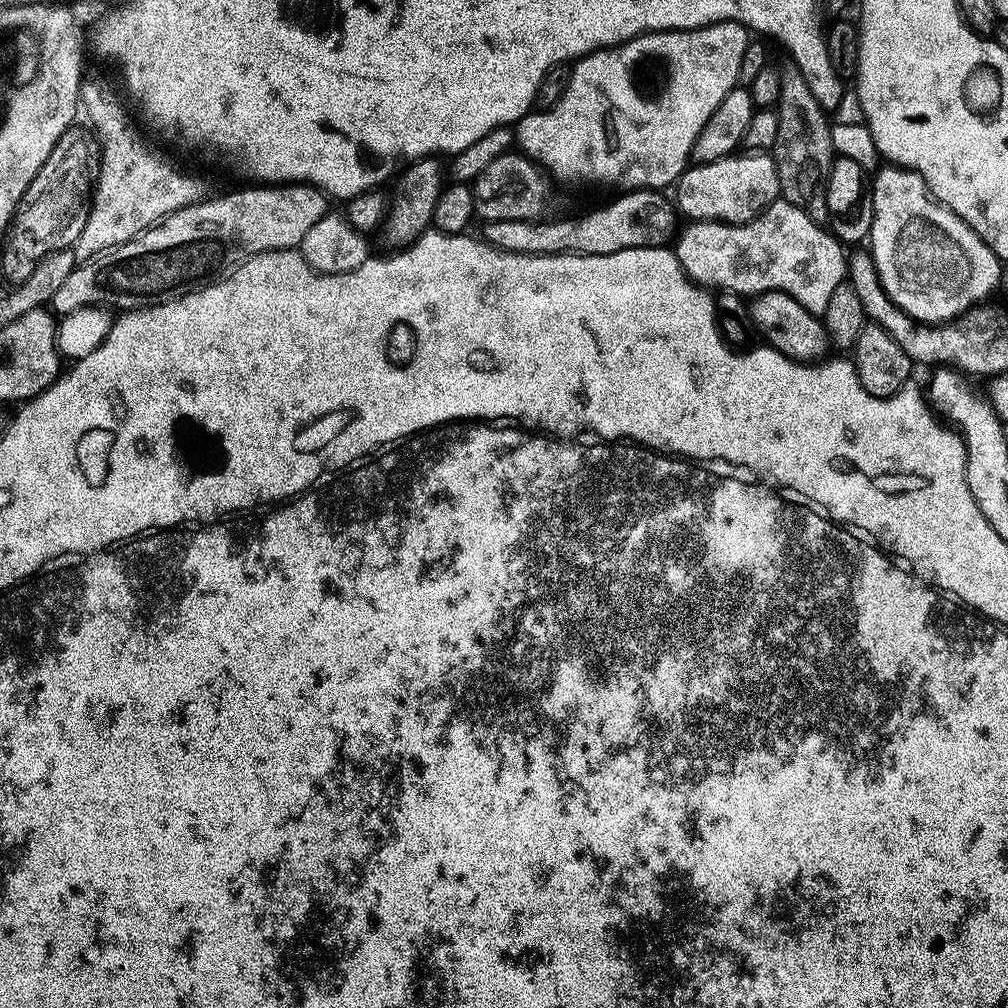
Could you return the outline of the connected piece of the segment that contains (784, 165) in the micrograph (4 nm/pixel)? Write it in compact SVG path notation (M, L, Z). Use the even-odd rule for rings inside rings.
M795 70L785 71L782 75L782 98L778 111L778 142L770 155L776 161L780 195L788 204L798 206L798 210L807 214L814 223L827 225L828 179L832 173L832 162L838 156L832 141L833 125L829 113L825 112L818 98L814 98L814 90L806 86L806 78Z

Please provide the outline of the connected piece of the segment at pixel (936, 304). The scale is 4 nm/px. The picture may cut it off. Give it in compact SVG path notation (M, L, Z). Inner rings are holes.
M884 166L875 173L870 187L874 202L870 251L876 263L878 278L890 299L920 324L950 324L973 308L981 307L987 301L984 299L999 286L1004 276L1005 265L994 254L994 250L990 250L990 246L978 238L969 224L962 222L962 218L958 218L933 196L917 172Z

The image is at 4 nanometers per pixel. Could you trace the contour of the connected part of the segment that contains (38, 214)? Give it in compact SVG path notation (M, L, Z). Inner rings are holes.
M74 126L59 140L58 146L54 148L54 153L50 154L45 166L42 166L38 177L27 185L27 192L9 224L8 233L2 246L4 247L2 274L6 280L4 282L9 285L19 286L26 283L46 257L73 249L80 240L82 232L86 230L96 177L100 175L100 142L91 129L80 127Z

